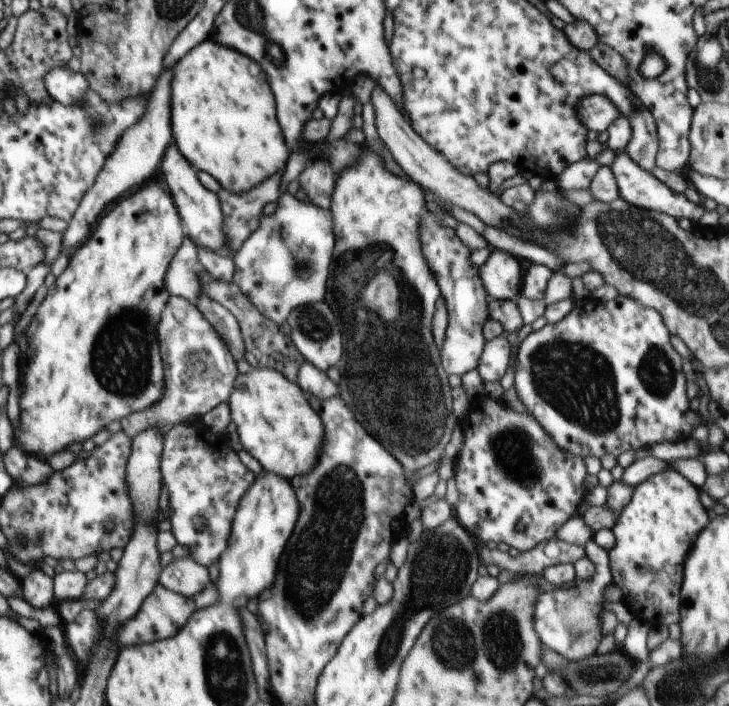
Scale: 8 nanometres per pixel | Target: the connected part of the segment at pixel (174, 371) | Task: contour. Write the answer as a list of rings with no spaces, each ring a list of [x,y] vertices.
[[[170,295],[158,324],[158,334],[164,369],[164,394],[162,400],[158,400],[156,404],[121,420],[122,431],[131,441],[152,426],[160,429],[167,425],[171,428],[187,418],[202,418],[221,402],[227,402],[236,376],[240,374],[224,340],[218,336],[196,305],[185,298]]]

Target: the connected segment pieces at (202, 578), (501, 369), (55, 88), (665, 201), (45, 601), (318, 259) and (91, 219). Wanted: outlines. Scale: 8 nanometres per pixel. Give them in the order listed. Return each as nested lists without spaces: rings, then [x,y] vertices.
[[[191,556],[174,559],[164,570],[160,585],[168,590],[182,594],[186,598],[193,598],[212,583],[208,567],[198,564]]]
[[[504,336],[486,341],[477,371],[484,382],[495,385],[506,373],[510,363],[510,342]]]
[[[69,67],[52,68],[44,78],[50,97],[62,106],[74,106],[84,100],[84,94],[91,89],[88,80],[79,72]]]
[[[616,151],[616,158],[614,158],[614,162],[612,162],[612,166],[609,166],[609,168],[612,174],[614,174],[614,178],[616,178],[620,197],[628,202],[628,204],[644,210],[650,210],[650,212],[664,213],[677,219],[686,218],[690,220],[694,226],[697,225],[700,218],[702,218],[704,208],[702,208],[701,203],[693,203],[688,200],[684,193],[678,194],[678,192],[674,192],[672,188],[668,188],[667,184],[660,182],[660,180],[648,172],[648,170],[640,168],[625,151]]]
[[[36,569],[28,576],[20,577],[22,599],[35,608],[46,608],[54,600],[54,580],[42,570]]]
[[[290,192],[288,194],[282,194],[280,198],[278,198],[278,208],[276,208],[276,212],[274,212],[274,218],[268,218],[266,216],[262,219],[261,227],[248,236],[248,240],[244,240],[244,244],[240,246],[240,250],[236,252],[236,256],[234,256],[234,264],[236,264],[236,270],[234,270],[233,281],[238,284],[238,288],[242,290],[242,294],[245,297],[248,297],[248,300],[264,315],[266,318],[270,318],[276,324],[285,324],[288,315],[294,308],[300,305],[305,304],[314,304],[314,302],[322,302],[324,298],[326,298],[326,282],[328,282],[328,270],[330,270],[330,262],[332,262],[332,254],[334,250],[334,246],[336,244],[336,238],[334,238],[334,232],[332,232],[332,222],[331,215],[324,210],[324,208],[318,208],[318,206],[314,206],[312,202],[300,201],[296,200]]]
[[[172,68],[170,70],[166,70],[162,72],[160,76],[157,78],[155,87],[153,91],[149,94],[147,98],[148,104],[146,104],[146,112],[144,112],[144,116],[134,124],[129,130],[126,132],[122,132],[121,138],[117,139],[117,146],[114,146],[113,153],[110,154],[108,158],[108,164],[105,163],[104,169],[101,171],[100,176],[97,178],[96,184],[92,189],[89,190],[88,193],[85,194],[84,200],[81,202],[81,205],[78,206],[78,210],[74,213],[74,218],[70,220],[66,230],[63,231],[62,234],[62,246],[61,250],[68,250],[70,248],[72,251],[78,248],[78,244],[82,242],[86,242],[88,240],[88,236],[92,234],[92,230],[98,226],[98,218],[100,218],[100,214],[102,214],[102,210],[108,206],[108,204],[112,204],[114,200],[118,200],[120,196],[124,196],[124,194],[128,194],[132,188],[138,189],[142,186],[142,182],[144,184],[153,180],[154,176],[159,175],[162,157],[164,156],[165,150],[170,144],[170,140],[172,140],[172,108],[170,108],[170,95],[172,94]]]

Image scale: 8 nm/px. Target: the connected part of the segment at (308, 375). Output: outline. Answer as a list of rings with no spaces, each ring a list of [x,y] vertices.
[[[306,360],[300,366],[296,383],[307,397],[328,400],[339,395],[338,385],[328,377],[326,372],[318,370]]]

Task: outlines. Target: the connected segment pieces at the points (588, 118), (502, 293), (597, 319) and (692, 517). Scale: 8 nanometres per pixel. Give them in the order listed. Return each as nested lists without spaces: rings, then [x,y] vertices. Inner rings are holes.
[[[592,95],[582,98],[576,105],[576,116],[586,126],[587,130],[604,132],[620,116],[620,110],[602,95]]]
[[[491,249],[488,260],[478,267],[480,280],[490,299],[516,302],[523,281],[519,263],[520,260],[510,253]]]
[[[618,295],[615,299],[607,302],[596,302],[587,308],[575,308],[567,314],[560,322],[547,323],[544,328],[531,332],[519,344],[517,361],[515,363],[515,379],[514,388],[518,394],[520,401],[526,406],[527,412],[532,414],[536,422],[540,422],[540,426],[550,434],[550,438],[565,450],[581,456],[583,459],[586,456],[596,456],[602,458],[605,454],[612,454],[616,458],[623,452],[630,450],[640,450],[640,448],[654,447],[660,442],[673,442],[692,437],[692,432],[696,426],[706,424],[703,418],[697,412],[691,412],[690,401],[687,390],[687,380],[682,370],[683,359],[680,354],[673,348],[670,341],[670,331],[666,328],[663,318],[656,310],[642,306],[640,302],[636,302],[634,298]]]
[[[674,469],[664,470],[664,472],[658,472],[650,478],[646,478],[642,484],[634,487],[634,494],[632,494],[632,500],[626,503],[626,506],[622,509],[622,514],[618,516],[618,522],[616,526],[612,528],[612,532],[616,538],[614,547],[609,550],[609,564],[610,570],[612,570],[613,583],[620,588],[625,596],[625,601],[632,607],[632,613],[639,620],[648,620],[649,624],[655,626],[670,626],[675,622],[680,622],[679,606],[681,605],[681,588],[684,578],[684,563],[686,562],[686,556],[696,540],[696,536],[708,526],[708,522],[711,519],[711,513],[704,508],[700,503],[700,496],[698,494],[699,489],[695,487],[685,476],[682,476],[680,472],[676,472]]]

